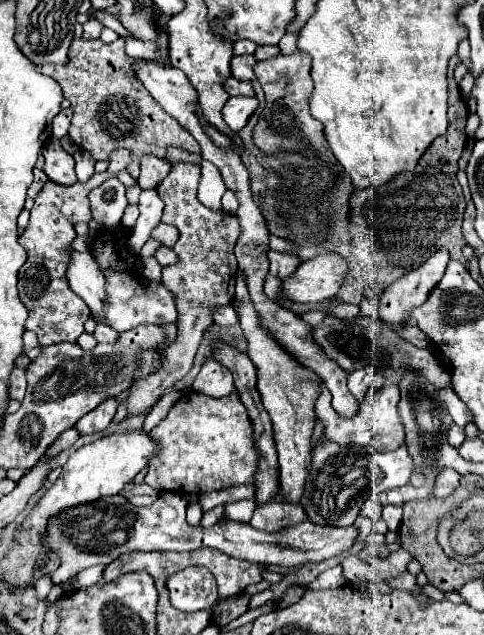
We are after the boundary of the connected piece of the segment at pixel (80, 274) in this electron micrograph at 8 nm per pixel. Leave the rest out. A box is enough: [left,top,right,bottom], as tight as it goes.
[67,252,105,312]

